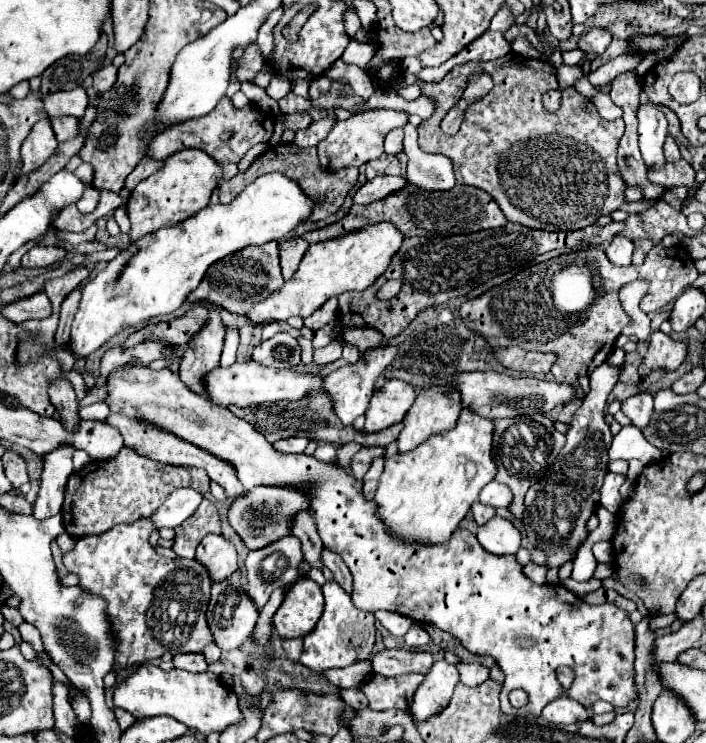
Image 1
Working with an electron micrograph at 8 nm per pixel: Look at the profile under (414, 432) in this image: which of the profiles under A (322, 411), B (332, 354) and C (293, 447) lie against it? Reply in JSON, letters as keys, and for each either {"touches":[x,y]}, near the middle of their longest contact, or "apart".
{"A":{"touches":[401,430]},"B":"apart","C":"apart"}

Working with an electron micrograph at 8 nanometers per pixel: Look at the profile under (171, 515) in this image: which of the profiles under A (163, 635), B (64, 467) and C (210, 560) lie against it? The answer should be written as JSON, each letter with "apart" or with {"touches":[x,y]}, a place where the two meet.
{"A":{"touches":[150,524]},"B":"apart","C":"apart"}

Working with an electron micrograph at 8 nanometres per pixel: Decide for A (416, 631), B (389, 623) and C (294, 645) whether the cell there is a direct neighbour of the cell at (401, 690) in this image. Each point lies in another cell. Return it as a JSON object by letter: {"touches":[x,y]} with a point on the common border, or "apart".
{"A":"apart","B":"apart","C":"apart"}

